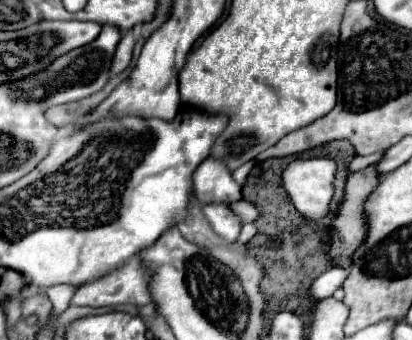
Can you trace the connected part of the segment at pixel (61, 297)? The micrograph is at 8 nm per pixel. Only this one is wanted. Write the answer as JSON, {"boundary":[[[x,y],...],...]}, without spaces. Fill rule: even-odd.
{"boundary":[[[58,285],[54,289],[46,289],[46,295],[52,301],[52,317],[60,317],[68,309],[74,291],[76,289],[70,289],[70,285]]]}

